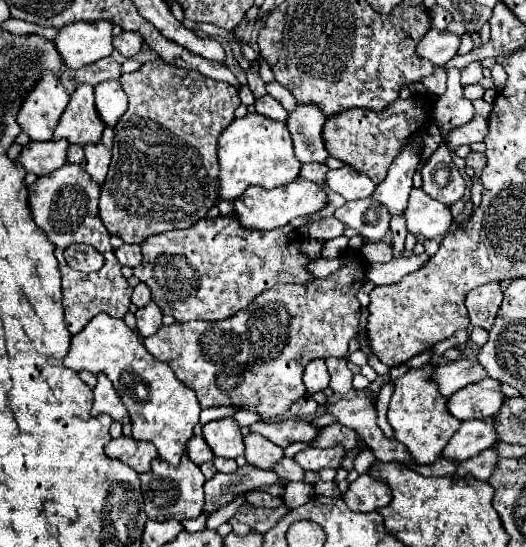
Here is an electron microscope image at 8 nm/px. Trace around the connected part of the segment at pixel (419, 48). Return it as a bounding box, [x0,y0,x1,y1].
[416,29,460,65]

